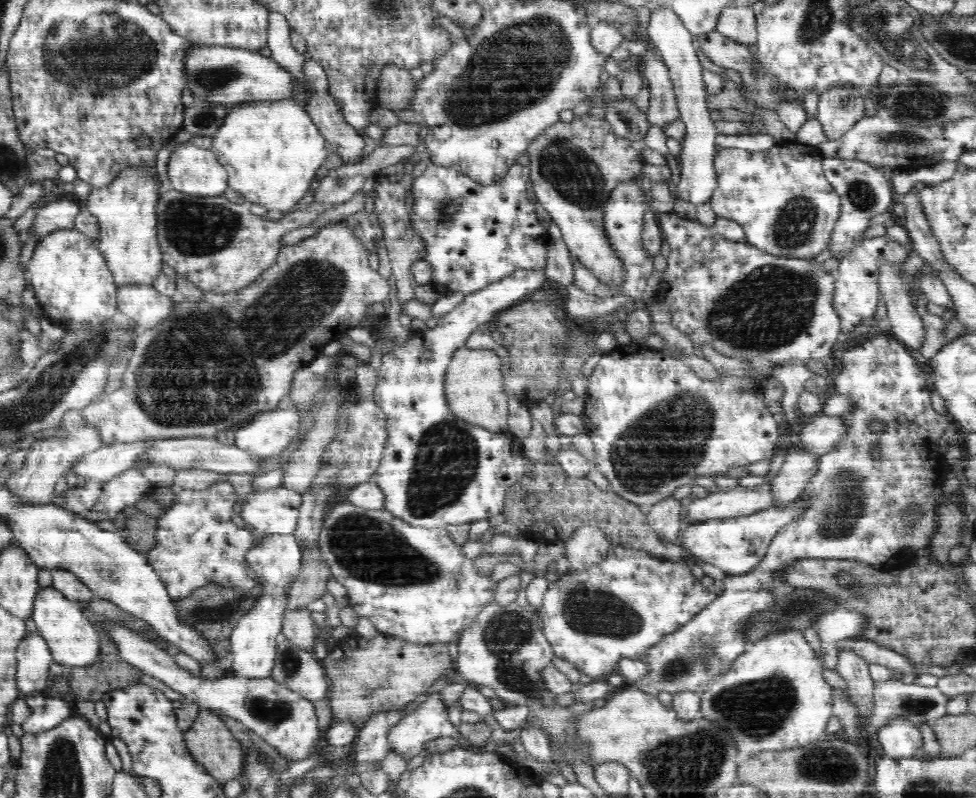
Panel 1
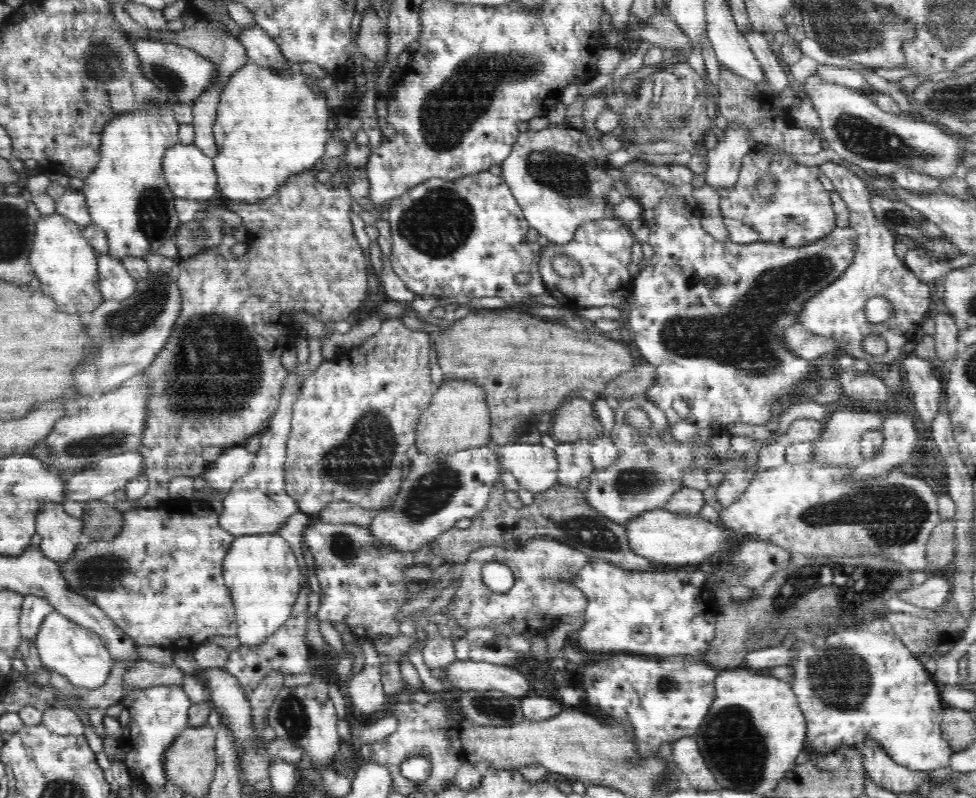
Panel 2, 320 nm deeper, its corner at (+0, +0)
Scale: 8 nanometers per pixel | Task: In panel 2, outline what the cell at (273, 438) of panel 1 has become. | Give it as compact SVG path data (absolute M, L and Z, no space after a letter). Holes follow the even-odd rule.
M234 445L225 448L222 454L209 465L208 472L202 474L202 485L208 491L214 492L230 492L230 488L234 486L239 478L242 478L251 467L255 455L248 453L245 445Z

